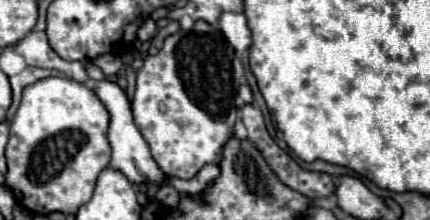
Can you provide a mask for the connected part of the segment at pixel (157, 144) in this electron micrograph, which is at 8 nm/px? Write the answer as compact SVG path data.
M198 21L196 25L202 27L178 31L166 37L164 47L156 55L148 55L144 59L144 65L136 75L136 93L132 101L134 123L146 137L154 161L166 175L178 179L192 179L206 163L222 161L222 145L226 145L226 141L230 141L234 135L234 125L238 119L234 97L238 93L238 85L244 79L242 63L224 35L212 29L206 21Z

